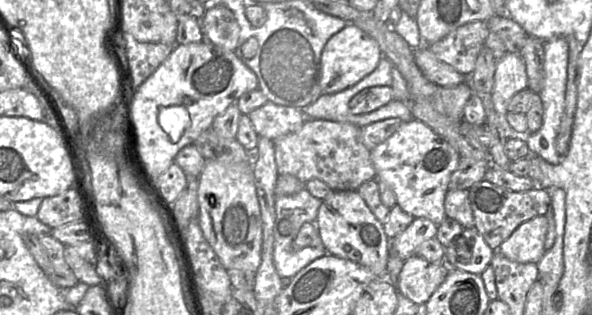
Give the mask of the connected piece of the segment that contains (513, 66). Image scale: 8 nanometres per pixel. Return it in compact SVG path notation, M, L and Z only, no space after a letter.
M506 53L497 61L491 94L495 113L508 140L519 137L525 137L526 140L526 134L515 131L506 120L509 101L516 93L526 88L528 77L524 61L519 54Z

